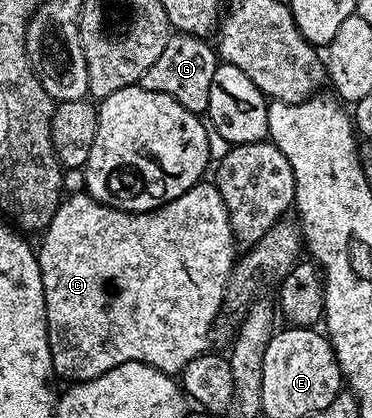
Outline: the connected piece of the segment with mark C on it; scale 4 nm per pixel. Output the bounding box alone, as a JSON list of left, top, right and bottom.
[36,182,239,381]

